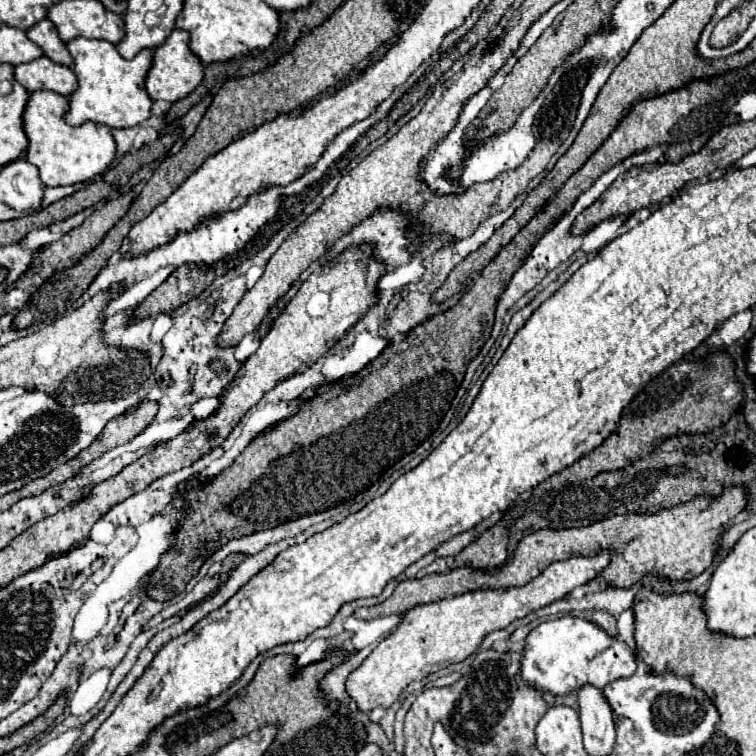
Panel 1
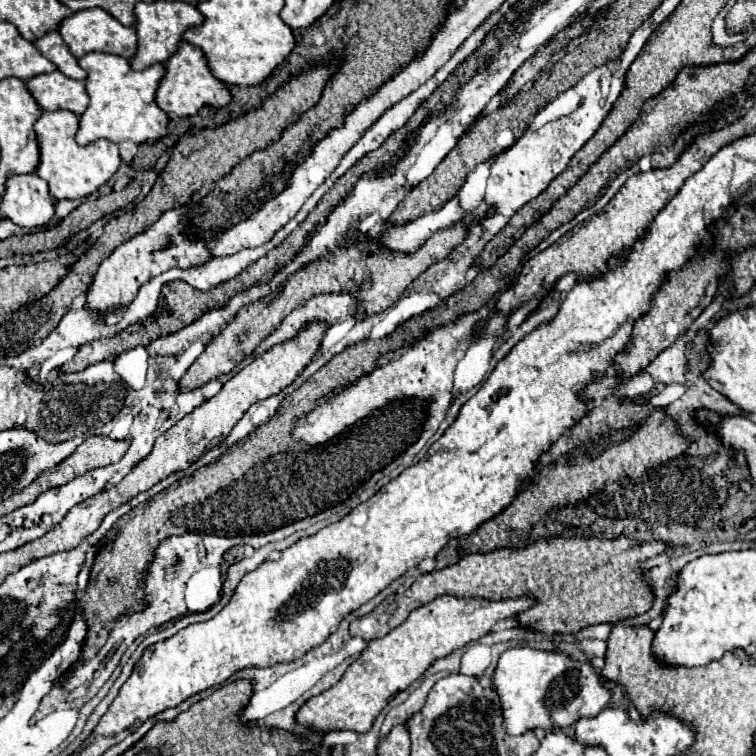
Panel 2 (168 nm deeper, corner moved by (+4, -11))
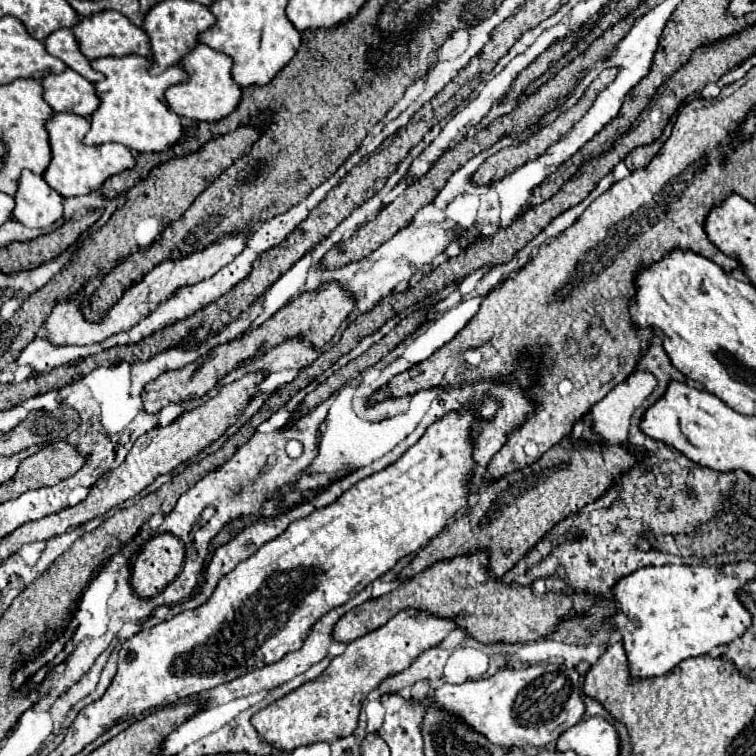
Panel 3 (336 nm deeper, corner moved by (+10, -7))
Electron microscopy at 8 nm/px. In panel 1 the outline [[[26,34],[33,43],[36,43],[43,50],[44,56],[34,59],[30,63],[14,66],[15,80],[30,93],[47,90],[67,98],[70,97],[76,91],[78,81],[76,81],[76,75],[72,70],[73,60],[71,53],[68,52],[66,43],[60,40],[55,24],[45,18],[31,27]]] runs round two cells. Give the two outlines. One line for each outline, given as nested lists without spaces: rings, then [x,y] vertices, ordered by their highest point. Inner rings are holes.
[[[43,19],[31,27],[26,34],[33,43],[43,50],[44,56],[49,57],[55,63],[72,68],[71,53],[68,52],[66,43],[60,40],[55,24],[51,20]]]
[[[47,56],[14,66],[14,75],[15,80],[30,93],[47,90],[68,98],[78,86],[72,68],[55,63]]]

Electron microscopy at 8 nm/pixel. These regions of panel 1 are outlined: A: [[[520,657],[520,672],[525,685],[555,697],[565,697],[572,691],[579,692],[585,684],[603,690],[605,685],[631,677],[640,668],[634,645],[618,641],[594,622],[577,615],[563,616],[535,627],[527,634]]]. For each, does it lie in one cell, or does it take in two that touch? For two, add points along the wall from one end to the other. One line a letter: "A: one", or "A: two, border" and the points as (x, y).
A: one

